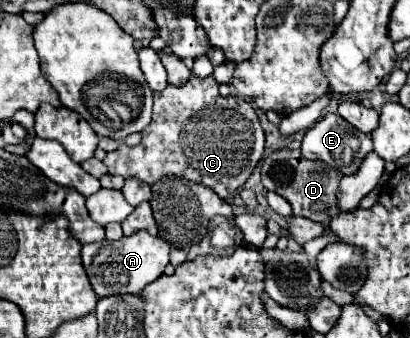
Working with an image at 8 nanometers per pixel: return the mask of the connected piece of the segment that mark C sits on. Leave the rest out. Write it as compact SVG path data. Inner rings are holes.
M192 75L180 87L168 85L164 91L154 93L154 117L148 129L142 131L142 141L134 147L122 143L116 151L106 153L104 165L112 175L122 175L124 179L138 177L148 185L168 175L184 177L228 199L252 175L262 153L264 131L254 107L242 97L222 97L212 75L204 79ZM200 115L210 117L212 127Z

